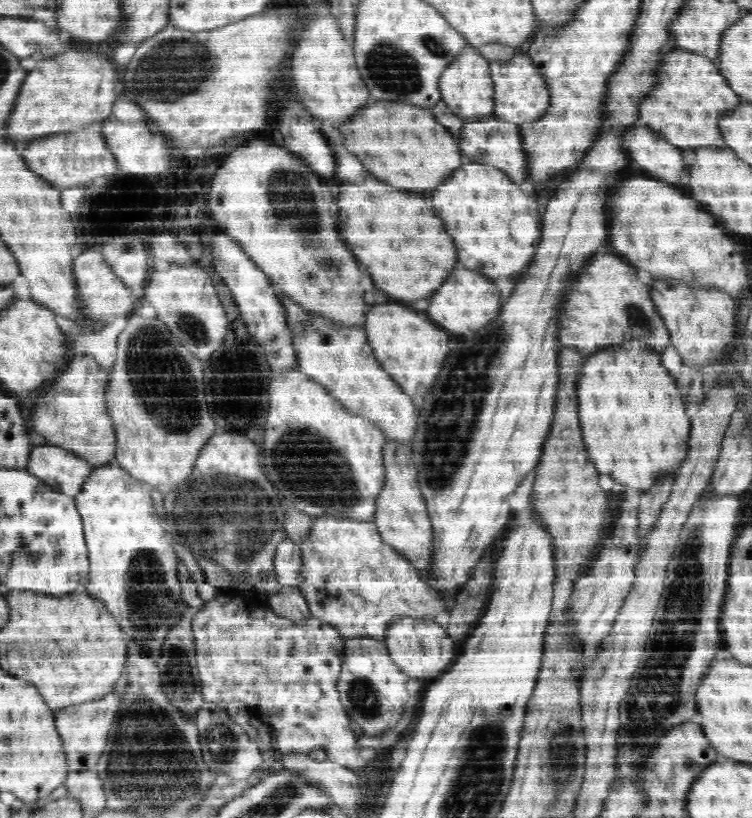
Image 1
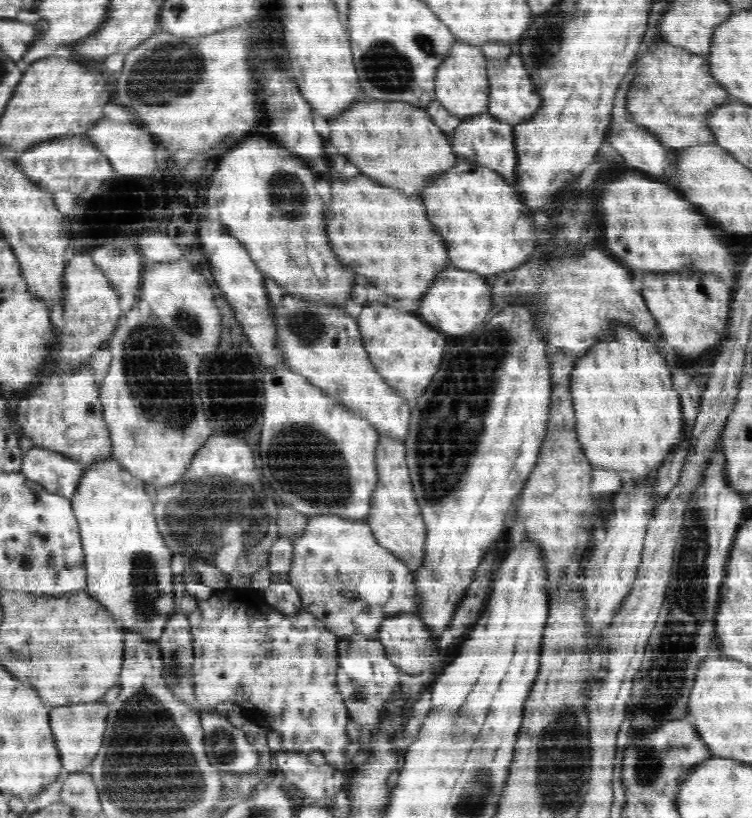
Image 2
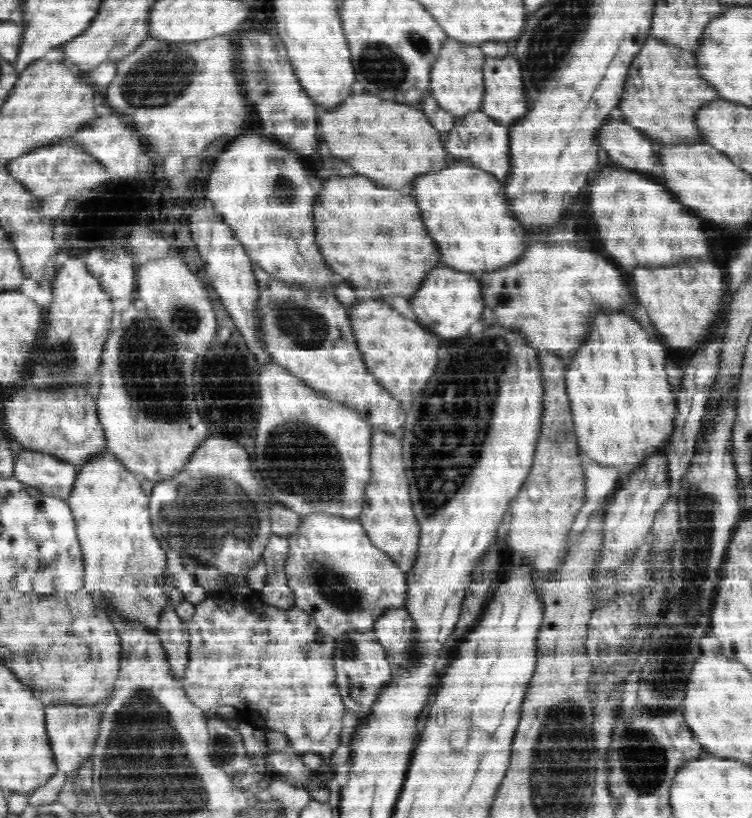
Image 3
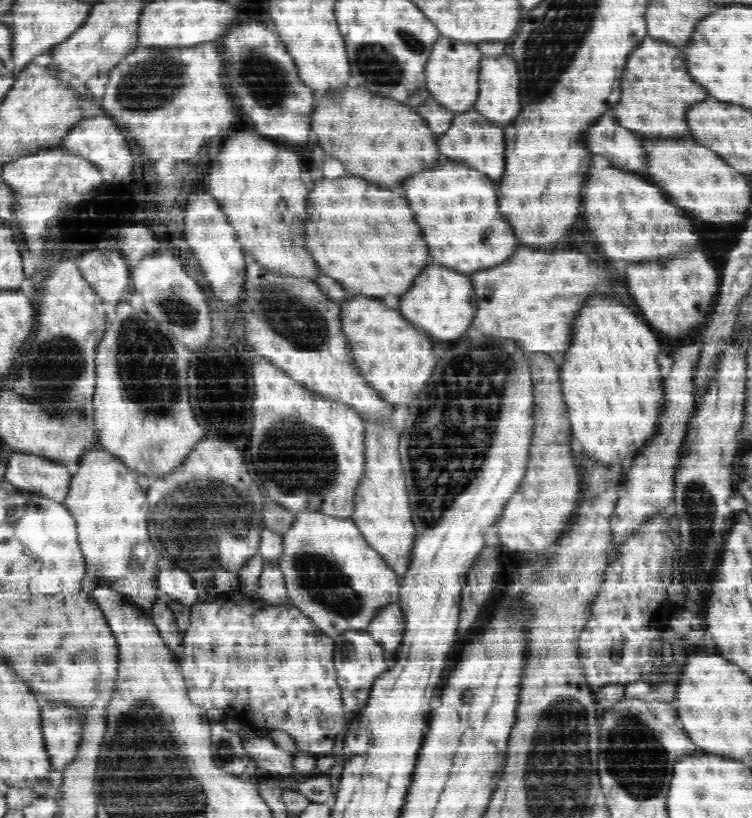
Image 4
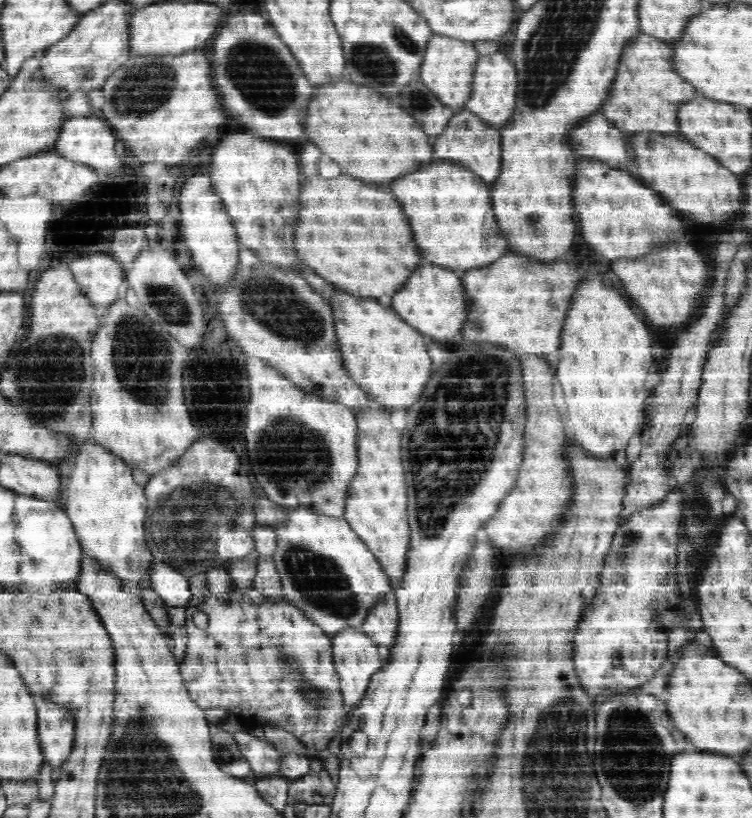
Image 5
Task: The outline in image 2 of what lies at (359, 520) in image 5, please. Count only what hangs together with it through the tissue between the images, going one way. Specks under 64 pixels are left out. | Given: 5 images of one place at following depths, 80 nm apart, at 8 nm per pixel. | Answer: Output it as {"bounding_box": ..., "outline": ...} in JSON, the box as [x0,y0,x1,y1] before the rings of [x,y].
{"bounding_box":[366,437,427,570],"outline":[[[382,437],[377,448],[379,467],[379,486],[372,495],[371,514],[366,521],[380,544],[400,557],[410,568],[417,570],[426,562],[427,521],[416,496],[414,485],[410,482],[411,469],[407,463],[407,448],[404,443],[388,437]]]}

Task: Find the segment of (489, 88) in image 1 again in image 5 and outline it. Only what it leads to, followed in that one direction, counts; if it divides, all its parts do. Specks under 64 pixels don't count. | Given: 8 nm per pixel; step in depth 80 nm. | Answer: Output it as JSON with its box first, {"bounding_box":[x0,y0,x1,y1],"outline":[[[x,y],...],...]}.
{"bounding_box":[421,36,480,111],"outline":[[[434,36],[429,40],[428,52],[421,66],[421,82],[436,95],[443,105],[463,111],[466,103],[471,100],[475,81],[475,70],[480,54],[473,43],[450,38]]]}

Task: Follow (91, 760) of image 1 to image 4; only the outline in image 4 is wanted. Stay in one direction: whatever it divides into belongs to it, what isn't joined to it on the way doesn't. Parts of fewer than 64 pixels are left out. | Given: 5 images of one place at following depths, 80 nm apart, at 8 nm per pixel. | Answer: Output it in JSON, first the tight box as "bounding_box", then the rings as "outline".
{"bounding_box":[42,704,87,773],"outline":[[[48,704],[42,708],[44,738],[52,769],[63,773],[78,759],[87,738],[87,708]]]}

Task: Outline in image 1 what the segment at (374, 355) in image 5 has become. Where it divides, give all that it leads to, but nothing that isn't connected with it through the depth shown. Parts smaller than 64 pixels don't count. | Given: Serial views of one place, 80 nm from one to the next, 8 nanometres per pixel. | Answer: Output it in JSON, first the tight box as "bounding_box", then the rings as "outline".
{"bounding_box":[366,304,450,396],"outline":[[[382,304],[380,308],[370,308],[366,326],[369,343],[379,361],[393,379],[410,396],[426,396],[436,384],[440,370],[450,356],[450,332],[442,329],[424,314],[425,311],[408,310],[398,304]]]}

